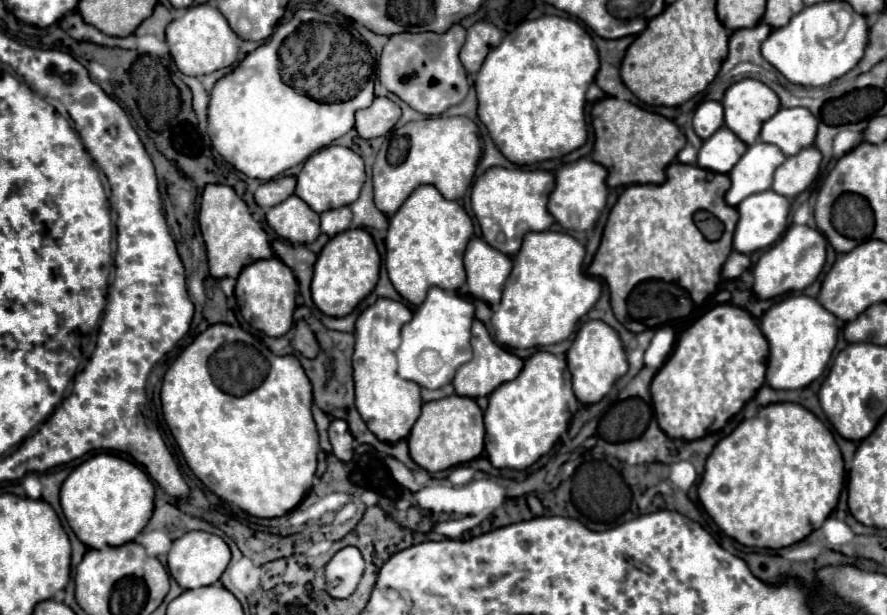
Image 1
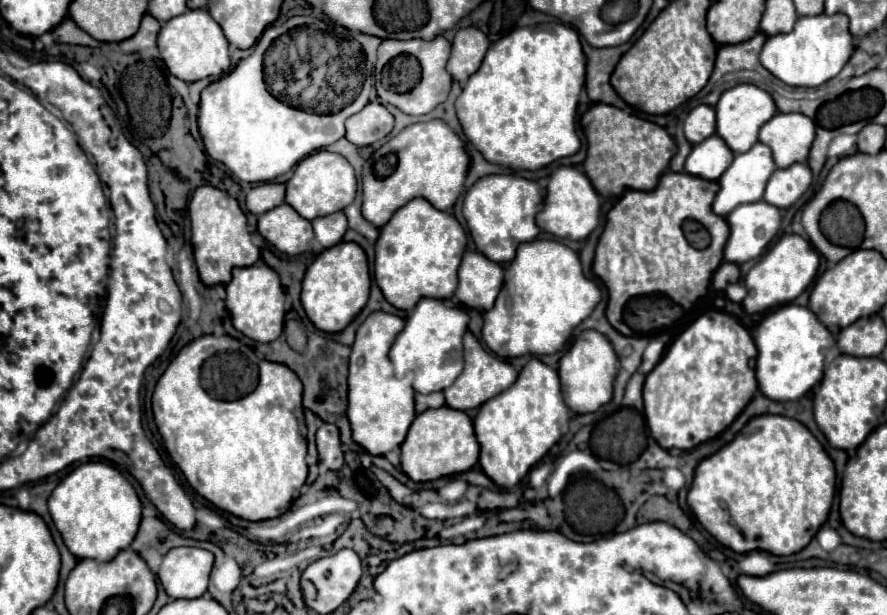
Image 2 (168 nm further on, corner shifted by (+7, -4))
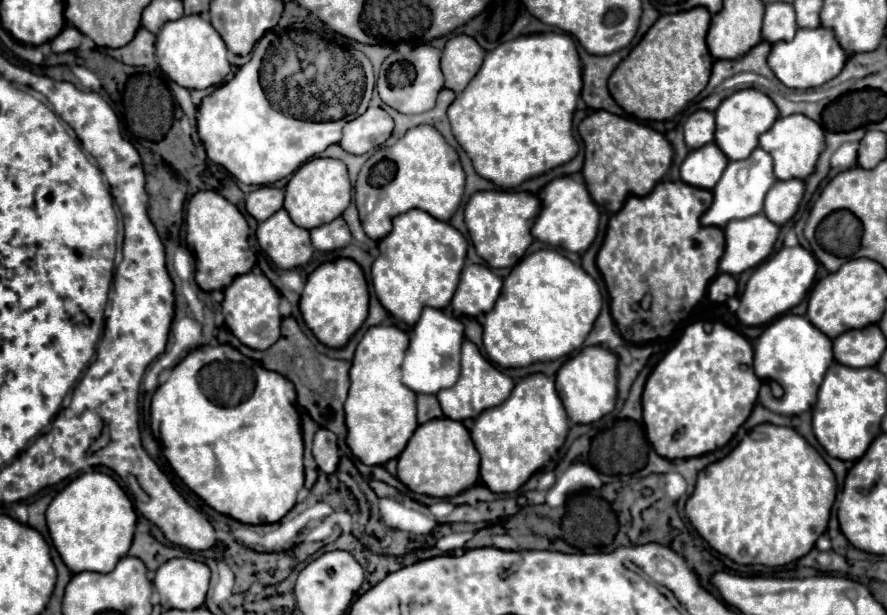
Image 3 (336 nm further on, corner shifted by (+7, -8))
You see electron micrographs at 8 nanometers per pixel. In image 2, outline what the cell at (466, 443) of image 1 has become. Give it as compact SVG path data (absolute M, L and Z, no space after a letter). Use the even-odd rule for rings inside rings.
M442 406L436 410L426 410L416 416L400 450L402 450L402 472L414 482L432 482L444 476L472 470L478 464L480 446L474 436L472 420L460 410Z

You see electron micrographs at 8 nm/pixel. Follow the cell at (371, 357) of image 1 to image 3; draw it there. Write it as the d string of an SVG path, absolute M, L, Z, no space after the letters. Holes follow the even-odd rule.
M372 326L362 336L352 368L350 368L350 392L344 404L348 446L364 464L386 464L396 458L410 436L416 422L416 394L402 384L400 364L408 348L408 334L398 326Z

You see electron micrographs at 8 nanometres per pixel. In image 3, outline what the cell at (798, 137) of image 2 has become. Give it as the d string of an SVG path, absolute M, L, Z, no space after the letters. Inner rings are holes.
M792 114L786 118L778 118L768 132L760 136L760 148L764 148L774 158L774 172L778 180L790 178L806 178L812 174L820 152L824 150L824 130L810 118L802 114Z

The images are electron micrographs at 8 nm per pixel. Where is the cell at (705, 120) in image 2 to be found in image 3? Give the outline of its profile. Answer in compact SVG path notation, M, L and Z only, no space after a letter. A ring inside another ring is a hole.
M696 110L684 124L684 140L688 148L700 148L714 140L714 114L710 110Z

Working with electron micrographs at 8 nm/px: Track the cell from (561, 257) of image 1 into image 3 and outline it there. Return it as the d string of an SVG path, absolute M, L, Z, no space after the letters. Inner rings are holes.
M556 250L532 252L504 278L502 294L484 318L484 350L494 364L504 368L564 358L582 348L600 306L600 288L580 266Z

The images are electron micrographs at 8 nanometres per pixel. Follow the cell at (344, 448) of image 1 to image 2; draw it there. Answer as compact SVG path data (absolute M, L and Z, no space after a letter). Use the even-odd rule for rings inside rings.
M322 424L316 432L316 444L322 464L328 470L340 470L344 464L344 454L340 448L340 434L334 424Z

